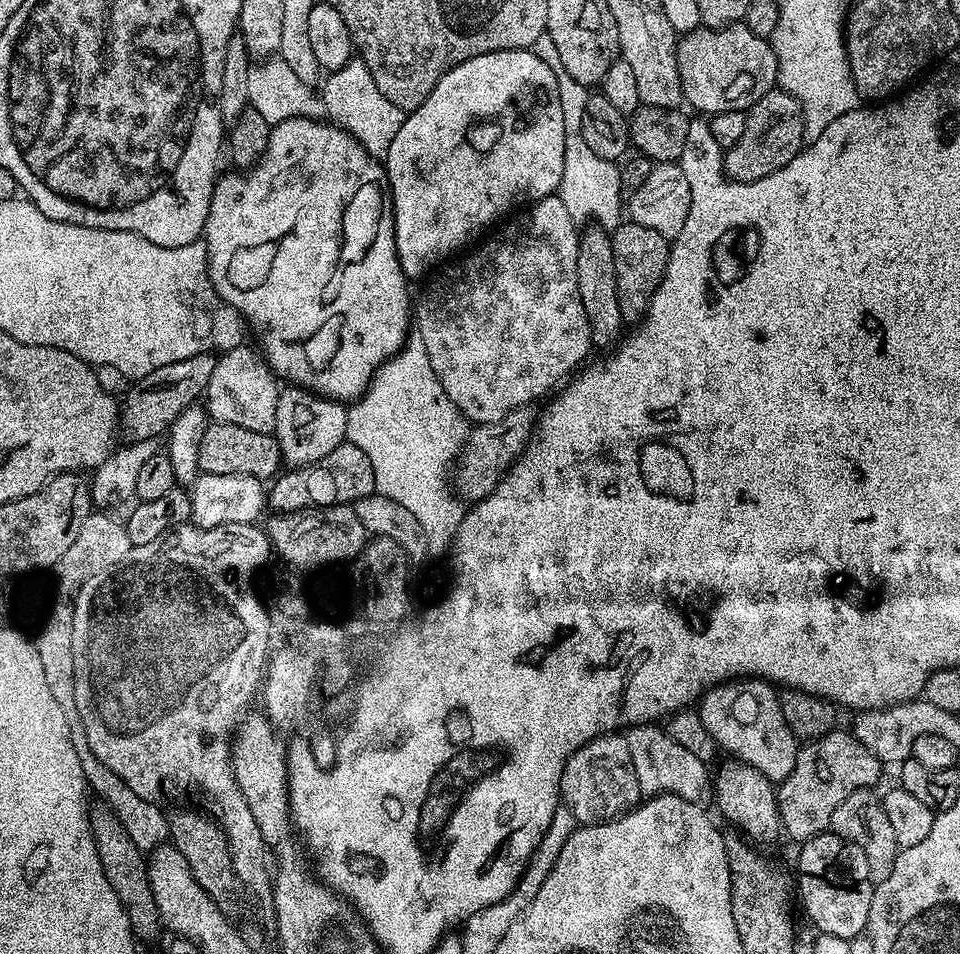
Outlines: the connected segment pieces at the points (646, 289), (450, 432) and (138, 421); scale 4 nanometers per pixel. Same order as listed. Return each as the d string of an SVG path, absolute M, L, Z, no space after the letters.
M631 222L617 224L611 229L610 235L614 246L614 274L618 278L620 309L625 321L643 321L668 265L669 237L658 234L658 230L650 230L650 226Z
M418 334L409 335L404 347L401 348L391 360L380 365L380 369L376 372L375 376L372 377L372 383L368 385L367 391L364 392L364 395L361 396L359 400L355 401L355 403L348 408L346 440L347 443L358 446L362 450L362 454L366 454L366 458L370 458L372 469L374 470L376 492L379 493L379 495L390 498L394 502L398 502L398 506L406 506L406 510L410 510L410 514L414 514L414 518L418 518L418 526L422 526L428 543L433 549L447 549L449 545L452 544L456 539L456 532L460 528L460 523L464 521L464 515L466 513L466 508L462 503L461 497L457 495L453 485L450 483L450 473L453 471L454 465L461 455L459 447L460 441L464 439L464 419L466 419L464 413L456 409L454 402L446 394L446 390L442 390L442 382L438 378L438 374L434 374L434 366L430 362L430 354L426 354L426 346Z
M209 351L200 352L182 362L160 366L141 379L126 396L121 407L121 425L136 440L150 440L169 431L171 425L189 406L197 403L208 389L210 377L217 366L217 355Z

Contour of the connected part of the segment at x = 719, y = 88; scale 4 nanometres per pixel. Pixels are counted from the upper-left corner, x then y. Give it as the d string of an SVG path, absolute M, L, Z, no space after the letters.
M740 22L726 28L699 27L685 36L683 33L676 46L683 99L700 111L697 113L742 112L753 108L758 98L777 87L776 55L765 37L754 34Z

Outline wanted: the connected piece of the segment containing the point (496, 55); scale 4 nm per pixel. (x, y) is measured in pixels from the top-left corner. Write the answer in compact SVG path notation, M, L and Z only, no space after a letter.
M519 48L509 52L491 52L482 54L478 58L470 58L451 68L434 86L434 90L430 90L427 94L426 102L422 102L422 106L418 106L405 115L398 134L394 134L394 142L390 142L390 150L386 157L387 191L392 198L392 212L396 215L396 249L404 275L409 278L424 276L439 260L452 255L455 257L457 255L455 252L459 248L467 249L475 245L485 235L483 232L495 220L503 221L505 219L503 216L516 203L528 206L537 200L553 195L562 182L564 155L566 154L566 138L562 126L562 102L558 98L558 78L554 78L554 70L550 70L550 66L546 66L546 62L542 62L542 58L538 58L535 51Z

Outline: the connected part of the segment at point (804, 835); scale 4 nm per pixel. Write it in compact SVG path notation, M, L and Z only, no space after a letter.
M833 730L816 740L807 741L794 762L794 770L790 770L786 779L779 781L776 804L780 807L780 823L783 831L785 833L788 831L789 838L796 840L795 842L806 841L825 831L831 825L834 810L838 802L842 802L842 798L846 798L859 788L872 788L880 780L882 765L876 755L861 740L856 739L851 731L840 731Z

